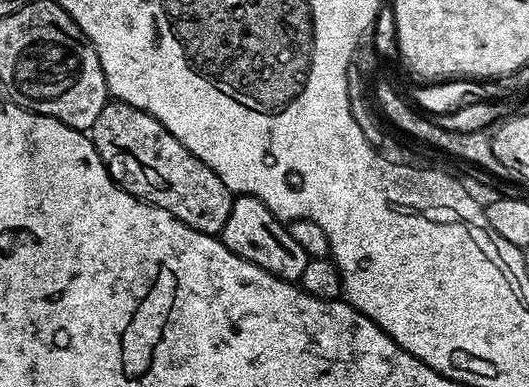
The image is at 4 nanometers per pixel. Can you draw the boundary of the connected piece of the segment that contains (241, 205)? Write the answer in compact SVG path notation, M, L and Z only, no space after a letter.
M249 194L233 197L230 220L218 237L226 248L230 248L230 252L242 256L242 260L250 260L250 264L258 264L258 268L283 278L285 282L299 283L309 260L298 240L294 240L291 229L276 218L262 200Z

